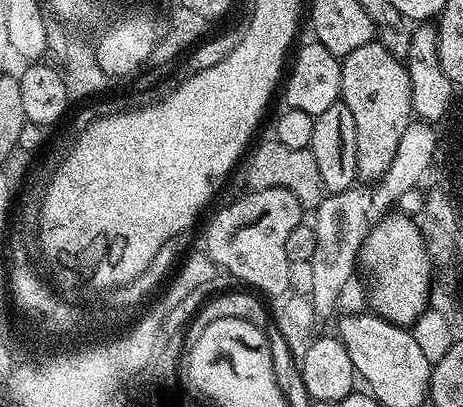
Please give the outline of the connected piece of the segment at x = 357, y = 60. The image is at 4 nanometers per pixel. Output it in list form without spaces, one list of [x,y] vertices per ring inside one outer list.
[[[374,39],[363,47],[355,47],[355,51],[343,58],[341,80],[340,100],[351,107],[351,116],[355,119],[357,176],[362,182],[373,183],[391,167],[399,139],[403,139],[403,131],[407,131],[409,122],[415,117],[409,72],[402,58],[391,55],[387,47]]]

